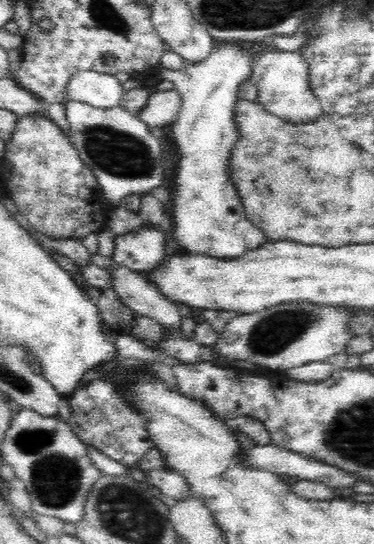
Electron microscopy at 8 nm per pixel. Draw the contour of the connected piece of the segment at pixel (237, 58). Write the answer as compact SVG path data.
M226 41L216 46L212 53L200 62L186 63L177 70L160 67L158 75L161 81L170 80L182 97L182 104L176 118L171 122L170 138L178 148L178 167L172 192L172 234L174 240L189 254L204 254L216 259L236 259L244 254L256 251L268 240L266 235L248 218L234 181L230 181L230 154L240 138L238 123L234 117L236 104L240 99L238 88L251 76L252 52L240 44Z

